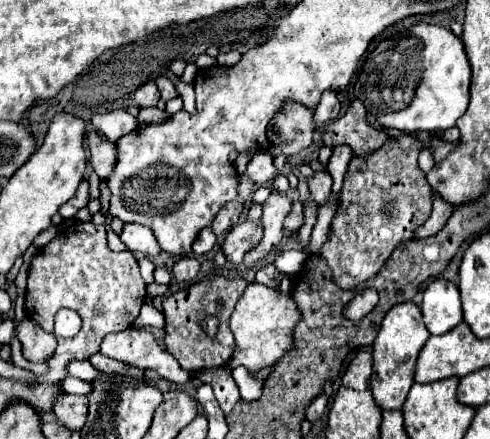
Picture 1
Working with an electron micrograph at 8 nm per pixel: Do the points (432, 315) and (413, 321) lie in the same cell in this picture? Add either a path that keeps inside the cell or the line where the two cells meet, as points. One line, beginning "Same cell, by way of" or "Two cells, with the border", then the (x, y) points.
Two cells, with the border (420, 306), (423, 315), (423, 322), (425, 323), (427, 330), (429, 330), (429, 332), (432, 335)

